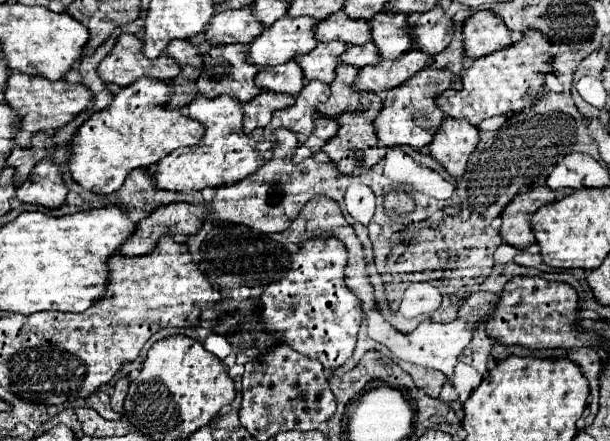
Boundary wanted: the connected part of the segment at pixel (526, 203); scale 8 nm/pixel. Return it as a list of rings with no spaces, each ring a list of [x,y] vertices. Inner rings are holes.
[[[546,185],[526,193],[518,193],[502,211],[500,237],[504,241],[534,241],[528,213],[534,213],[536,209],[552,203],[554,199],[556,199],[554,191]]]

